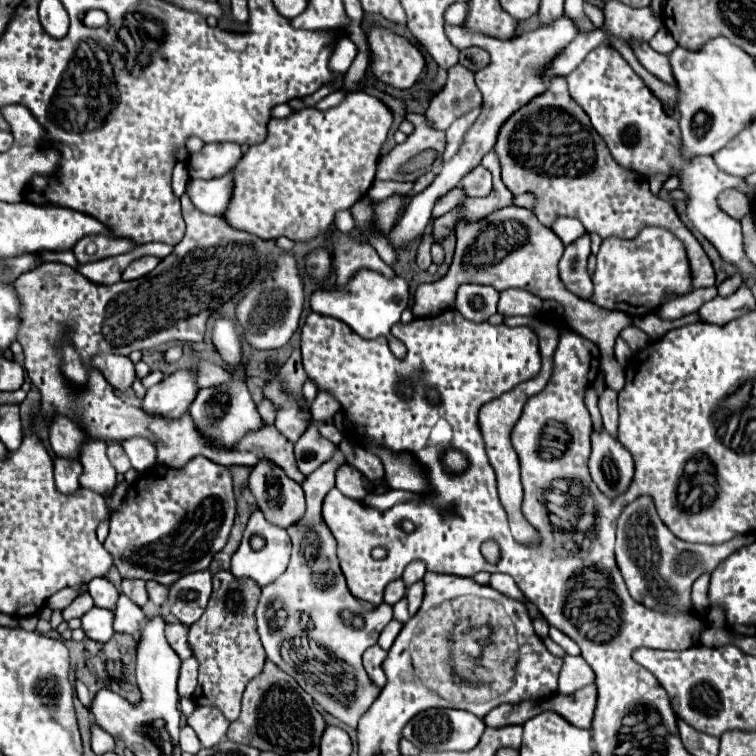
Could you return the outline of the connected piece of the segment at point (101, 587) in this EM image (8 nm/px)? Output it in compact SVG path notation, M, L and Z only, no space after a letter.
M99 576L99 578L91 580L89 594L95 600L95 606L107 608L107 610L113 610L115 608L115 602L119 598L119 590L105 576Z

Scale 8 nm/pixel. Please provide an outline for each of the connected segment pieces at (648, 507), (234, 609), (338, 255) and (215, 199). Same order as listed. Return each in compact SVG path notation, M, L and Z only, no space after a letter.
M641 496L639 500L627 504L619 516L615 556L621 576L627 584L627 590L637 602L661 612L679 612L679 610L693 610L691 604L693 582L701 576L701 572L713 572L717 564L727 558L727 546L729 554L733 554L735 550L751 544L753 540L755 540L753 534L745 534L717 546L683 542L675 538L669 532L669 528L661 522L661 518L655 512L653 500Z
M219 570L213 574L213 592L203 616L189 626L189 644L195 652L195 658L199 660L199 692L201 692L201 696L193 696L193 702L197 706L217 706L223 712L223 716L231 722L241 712L241 696L247 682L261 674L265 664L265 652L255 626L255 606L259 600L259 592L261 588L255 584L255 580L235 578L229 570Z
M355 230L343 234L343 232L333 232L331 234L333 248L335 248L335 266L337 266L337 286L343 286L353 272L359 268L369 268L375 270L383 276L393 276L393 268L387 266L375 248L357 236Z
M231 174L213 180L189 180L187 196L205 214L223 214L231 198Z

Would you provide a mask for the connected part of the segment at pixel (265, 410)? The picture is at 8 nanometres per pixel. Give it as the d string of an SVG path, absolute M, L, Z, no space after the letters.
M269 400L257 402L257 412L259 412L259 416L261 416L261 420L265 424L273 424L275 422L275 408L273 408L273 404Z

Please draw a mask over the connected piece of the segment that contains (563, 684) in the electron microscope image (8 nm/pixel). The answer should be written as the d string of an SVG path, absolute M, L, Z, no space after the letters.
M565 656L563 668L559 674L559 692L573 694L575 690L583 688L585 684L595 680L591 666L583 660L583 656Z

